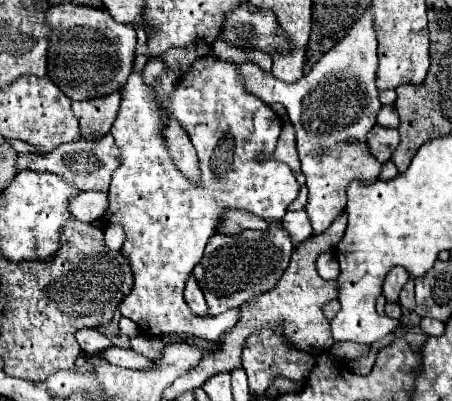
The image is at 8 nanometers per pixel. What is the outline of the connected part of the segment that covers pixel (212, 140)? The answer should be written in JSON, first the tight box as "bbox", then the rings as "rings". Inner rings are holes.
{"bbox":[104,55,300,341],"rings":[[[214,55],[190,65],[172,89],[168,109],[162,115],[158,97],[144,83],[142,71],[134,71],[128,77],[120,95],[120,111],[110,133],[122,151],[122,165],[112,175],[108,189],[110,205],[104,215],[104,225],[120,223],[124,227],[126,241],[122,251],[130,257],[134,271],[134,287],[122,301],[120,313],[150,337],[178,333],[215,341],[234,327],[240,308],[217,316],[196,317],[188,309],[180,287],[186,285],[226,211],[248,211],[264,221],[280,221],[286,207],[296,199],[300,185],[288,165],[274,159],[256,159],[260,153],[270,157],[282,121],[262,99],[246,91],[238,63],[222,61]],[[166,117],[174,117],[196,147],[202,169],[200,185],[194,185],[174,165],[164,141]],[[210,317],[214,319],[214,333],[210,331]]]}

